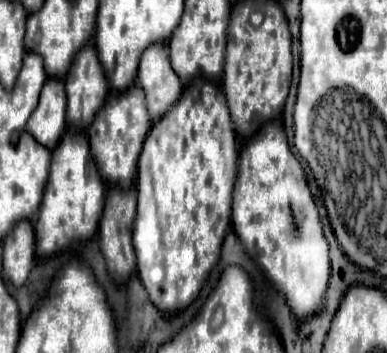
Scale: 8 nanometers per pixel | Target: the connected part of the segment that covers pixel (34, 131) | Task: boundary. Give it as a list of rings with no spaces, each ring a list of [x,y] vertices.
[[[47,79],[39,105],[27,123],[27,131],[45,147],[53,149],[65,133],[65,83],[61,79]]]

